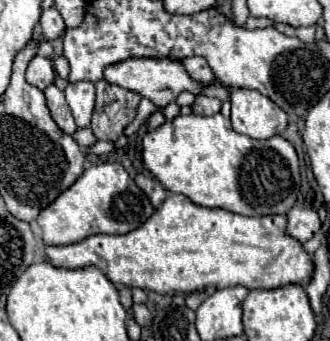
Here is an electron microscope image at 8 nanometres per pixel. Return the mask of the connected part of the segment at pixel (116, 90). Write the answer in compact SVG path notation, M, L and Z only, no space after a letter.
M105 79L97 81L95 87L97 103L91 119L91 129L97 139L117 141L123 129L133 121L141 97L129 89L111 85Z

